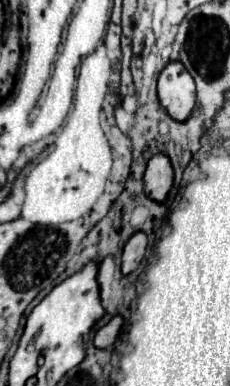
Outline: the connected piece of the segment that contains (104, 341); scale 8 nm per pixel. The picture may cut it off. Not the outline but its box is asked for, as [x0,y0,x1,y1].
[94,315,122,349]

